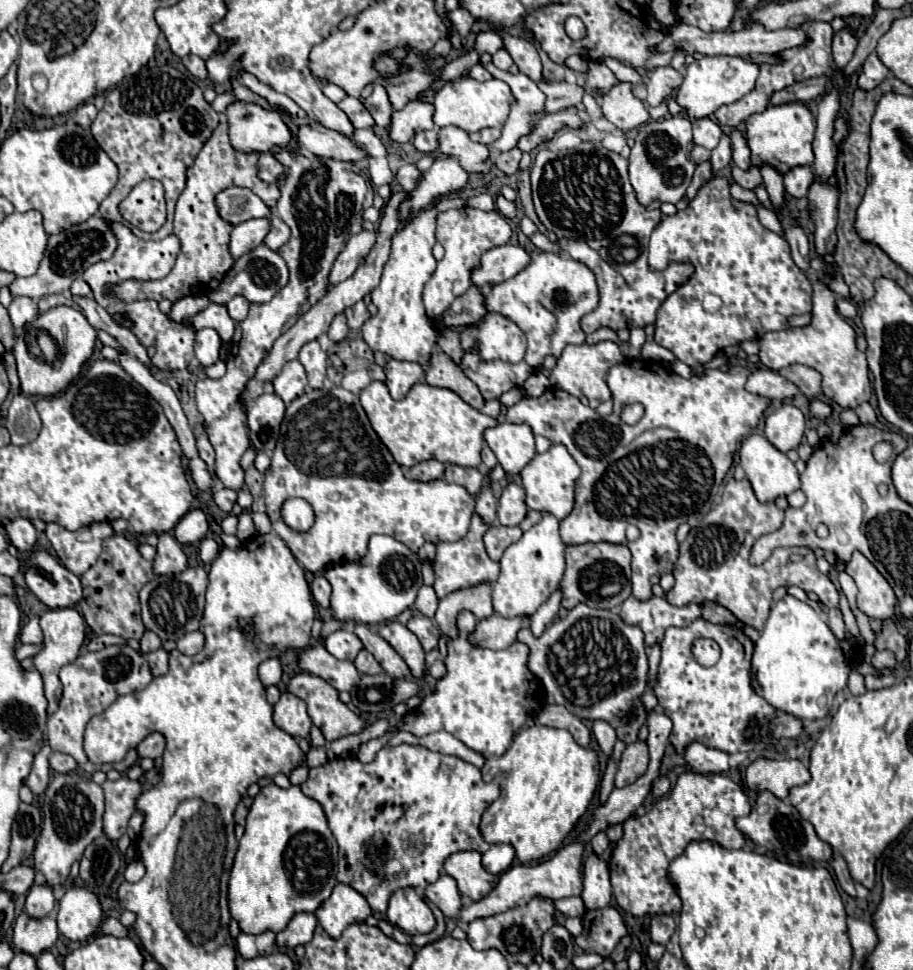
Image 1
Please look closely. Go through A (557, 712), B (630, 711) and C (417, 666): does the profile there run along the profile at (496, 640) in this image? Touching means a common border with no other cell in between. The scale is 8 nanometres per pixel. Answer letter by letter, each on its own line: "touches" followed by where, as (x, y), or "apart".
A: apart
B: touches (519, 631)
C: apart

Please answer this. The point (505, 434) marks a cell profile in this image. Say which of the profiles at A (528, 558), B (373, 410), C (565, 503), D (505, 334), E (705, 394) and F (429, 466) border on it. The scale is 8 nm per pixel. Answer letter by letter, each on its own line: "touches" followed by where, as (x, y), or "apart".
A: apart
B: touches (485, 430)
C: touches (527, 463)
D: apart
E: touches (520, 422)
F: apart

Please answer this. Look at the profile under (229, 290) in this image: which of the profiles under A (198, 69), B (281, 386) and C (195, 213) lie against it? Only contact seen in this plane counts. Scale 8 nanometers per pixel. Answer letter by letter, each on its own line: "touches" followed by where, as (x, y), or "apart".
A: apart
B: apart
C: touches (222, 279)

